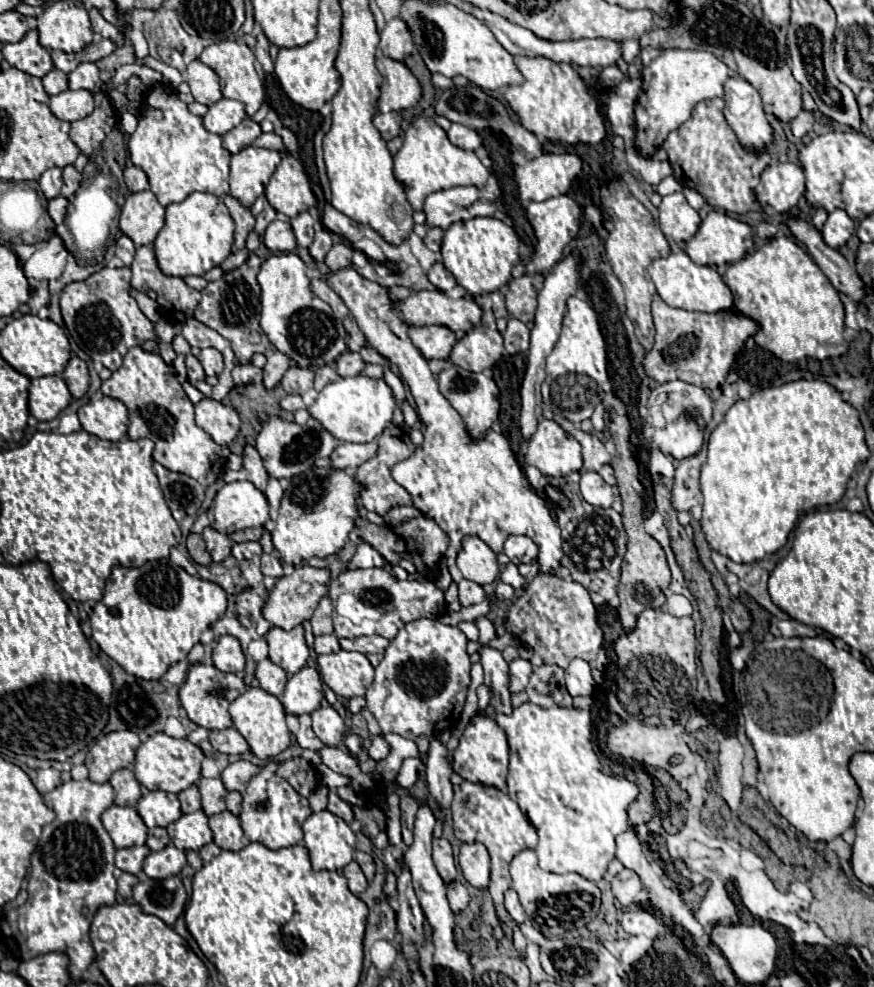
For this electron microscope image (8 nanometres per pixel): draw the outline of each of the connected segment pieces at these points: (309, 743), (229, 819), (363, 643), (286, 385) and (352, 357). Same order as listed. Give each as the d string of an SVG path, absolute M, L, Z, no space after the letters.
M300 716L300 730L296 734L296 740L302 748L306 750L314 750L314 752L320 752L324 748L324 744L316 738L316 734L312 732L312 726L310 726L310 716Z
M224 810L222 814L210 816L210 830L214 832L214 844L222 850L238 852L244 846L244 832L240 828L240 822L234 814Z
M358 636L358 638L340 638L342 650L356 650L362 654L382 654L388 646L388 640L382 636Z
M292 366L286 370L280 386L288 392L288 394L304 394L314 386L314 372L312 370L304 370L298 366Z
M346 352L338 358L338 374L340 376L358 376L364 372L364 360L356 352Z

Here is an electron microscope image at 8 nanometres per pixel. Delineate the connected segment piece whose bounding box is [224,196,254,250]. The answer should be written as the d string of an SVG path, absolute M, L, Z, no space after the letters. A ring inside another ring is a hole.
M226 196L226 198L224 198L224 204L226 204L226 208L230 210L232 220L236 222L236 232L234 232L236 242L234 242L234 246L236 246L236 250L244 250L244 248L246 248L246 238L248 238L248 234L254 230L254 216L252 216L252 212L250 212L248 208L244 208L244 206L242 206L236 198L232 198L232 196Z

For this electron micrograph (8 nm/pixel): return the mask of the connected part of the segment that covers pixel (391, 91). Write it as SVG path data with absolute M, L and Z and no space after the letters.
M378 58L376 68L382 74L382 94L378 98L380 112L398 112L412 108L420 100L420 84L414 74L402 64L392 58Z

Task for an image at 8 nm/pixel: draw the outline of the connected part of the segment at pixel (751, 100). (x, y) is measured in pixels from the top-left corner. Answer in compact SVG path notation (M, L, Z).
M734 74L726 80L724 102L726 122L748 150L758 152L772 144L772 128L762 110L760 94L740 74Z

